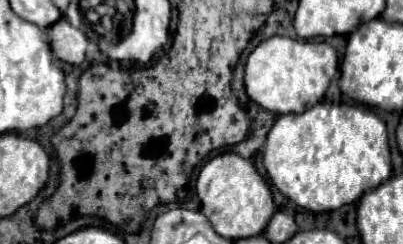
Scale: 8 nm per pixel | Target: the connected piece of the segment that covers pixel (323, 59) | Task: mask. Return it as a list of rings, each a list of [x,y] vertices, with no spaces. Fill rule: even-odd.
[[[270,37],[250,53],[246,61],[244,85],[252,101],[276,115],[304,113],[304,109],[310,109],[324,97],[330,79],[336,75],[336,71],[338,53],[330,43]]]

